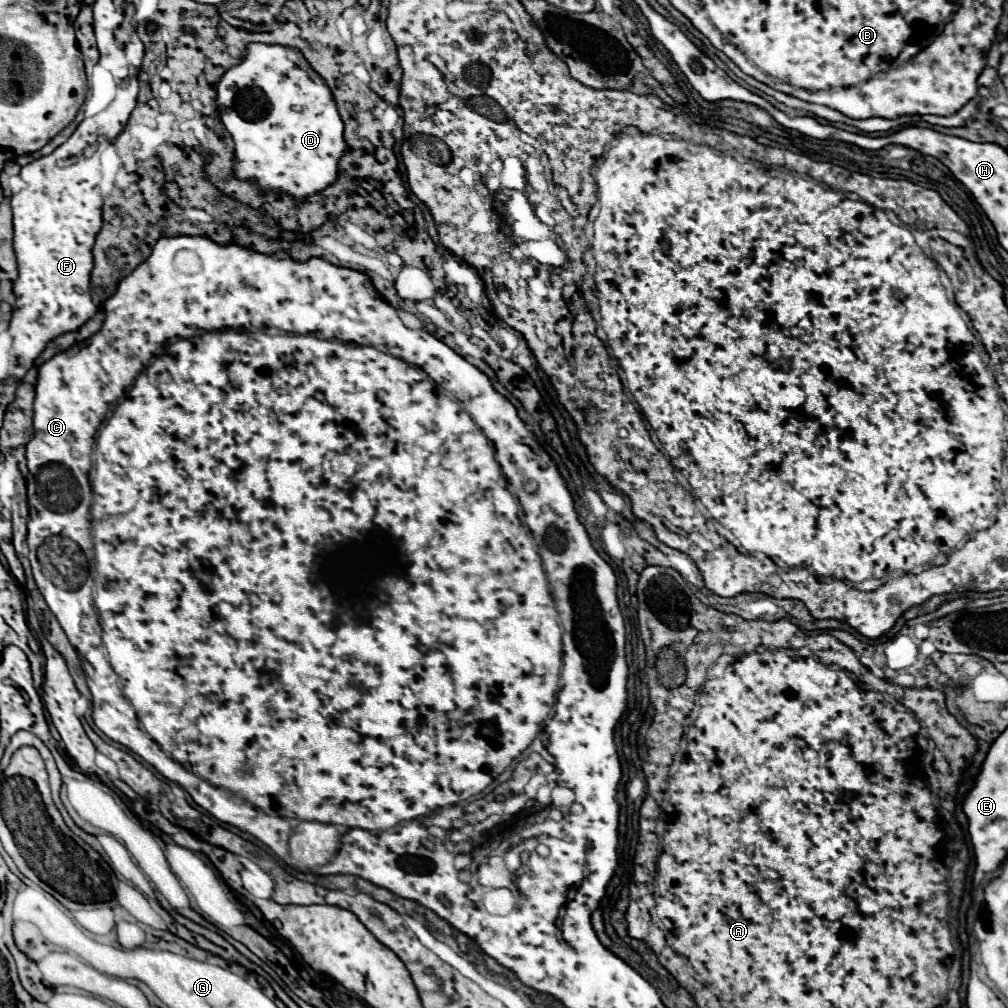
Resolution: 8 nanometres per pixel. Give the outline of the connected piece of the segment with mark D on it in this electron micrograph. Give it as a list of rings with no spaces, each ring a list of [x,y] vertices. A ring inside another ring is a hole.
[[[264,43],[248,45],[248,55],[238,69],[224,73],[218,85],[218,109],[220,121],[226,125],[236,145],[236,177],[256,179],[262,191],[284,191],[296,197],[296,201],[302,201],[304,197],[318,193],[336,181],[338,159],[348,149],[342,137],[344,123],[338,115],[330,89],[322,81],[312,81],[308,71],[296,67],[292,61],[292,49]],[[250,163],[258,163],[254,167],[260,173],[250,173]]]

